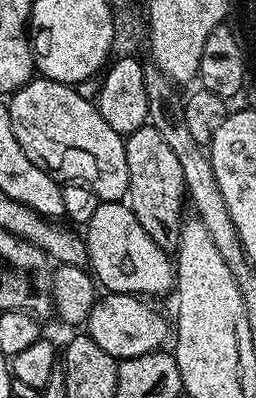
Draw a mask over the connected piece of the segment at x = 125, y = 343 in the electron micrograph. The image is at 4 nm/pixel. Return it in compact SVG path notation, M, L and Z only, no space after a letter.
M108 293L97 298L86 320L88 338L94 341L94 345L98 345L98 349L106 349L106 353L110 353L110 357L117 361L161 350L167 344L164 343L167 339L169 342L170 323L148 303L151 302L134 295Z

